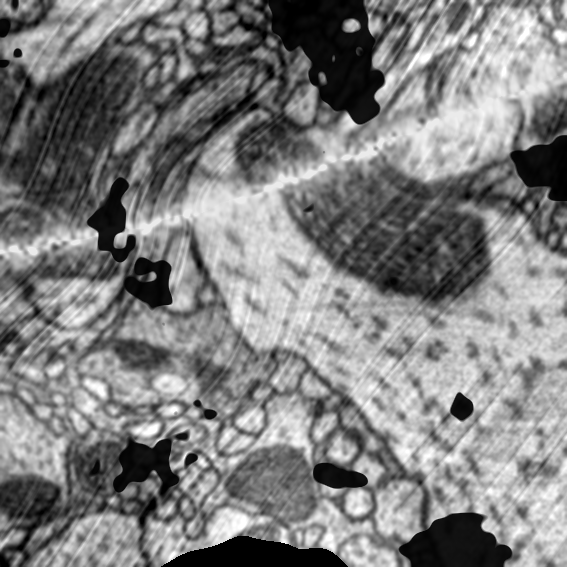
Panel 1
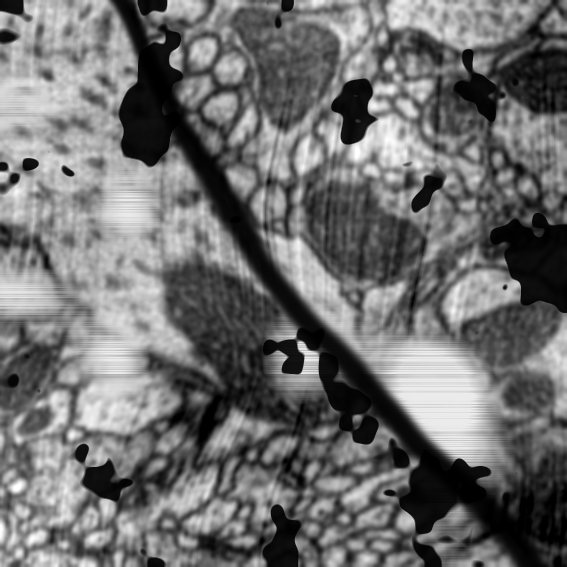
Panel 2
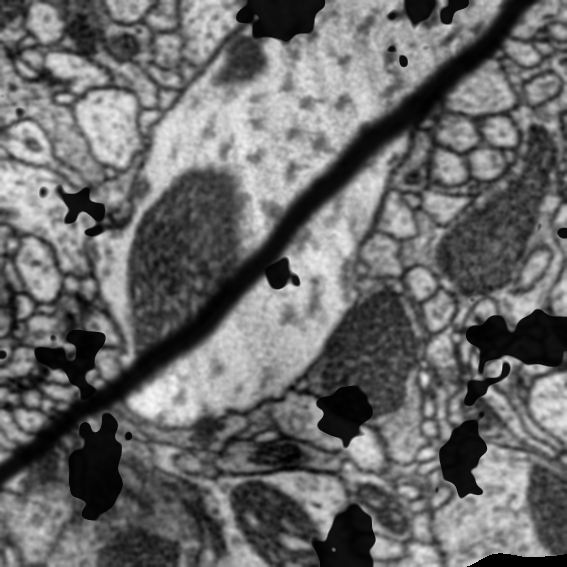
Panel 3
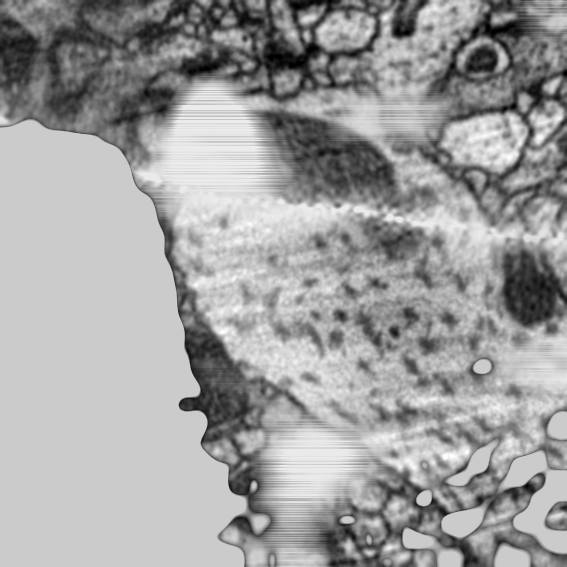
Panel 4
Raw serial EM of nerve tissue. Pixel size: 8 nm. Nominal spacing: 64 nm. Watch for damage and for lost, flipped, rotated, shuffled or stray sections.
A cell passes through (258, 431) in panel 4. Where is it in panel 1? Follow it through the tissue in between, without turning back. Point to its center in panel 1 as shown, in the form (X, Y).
(252, 419)

